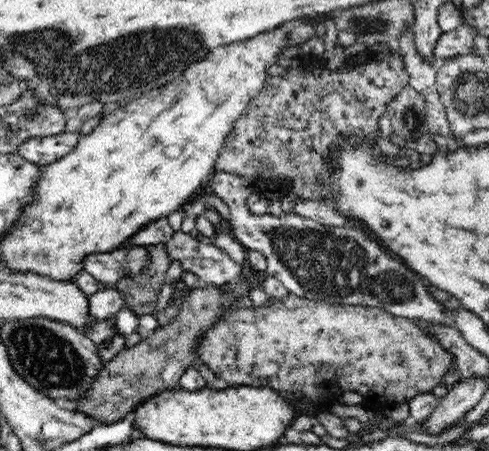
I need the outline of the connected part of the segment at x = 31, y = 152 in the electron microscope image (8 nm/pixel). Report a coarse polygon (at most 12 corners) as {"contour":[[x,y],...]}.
{"contour":[[80,132],[26,140],[17,153],[47,166],[68,155]]}

